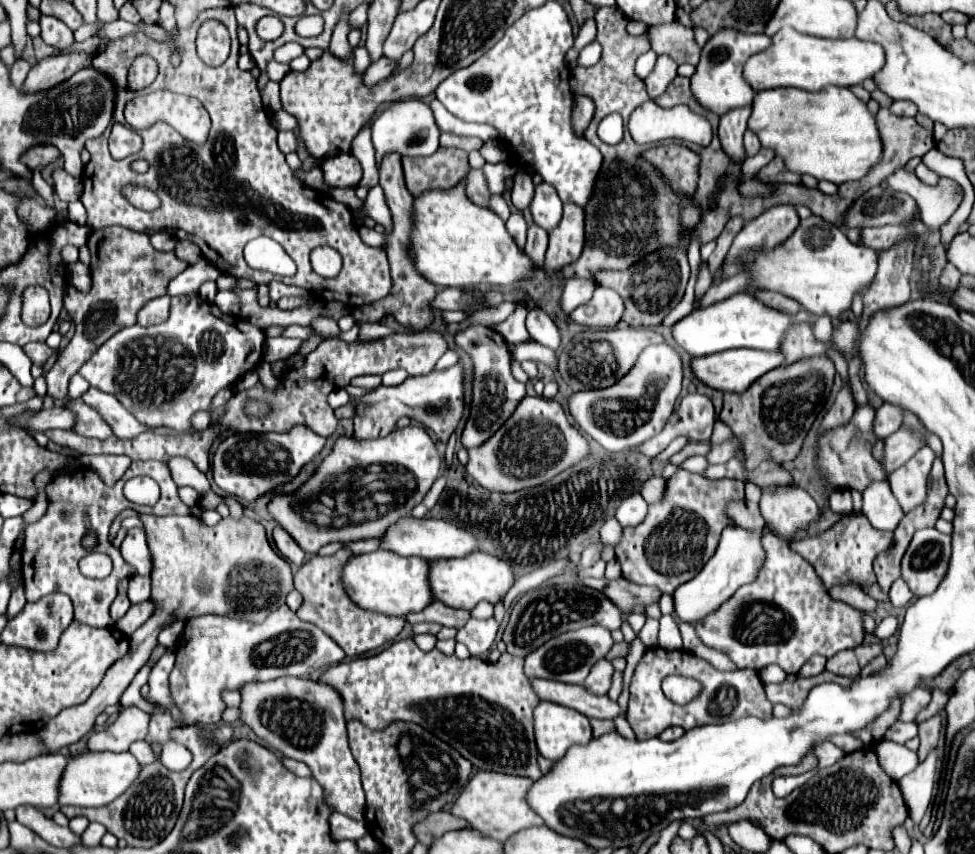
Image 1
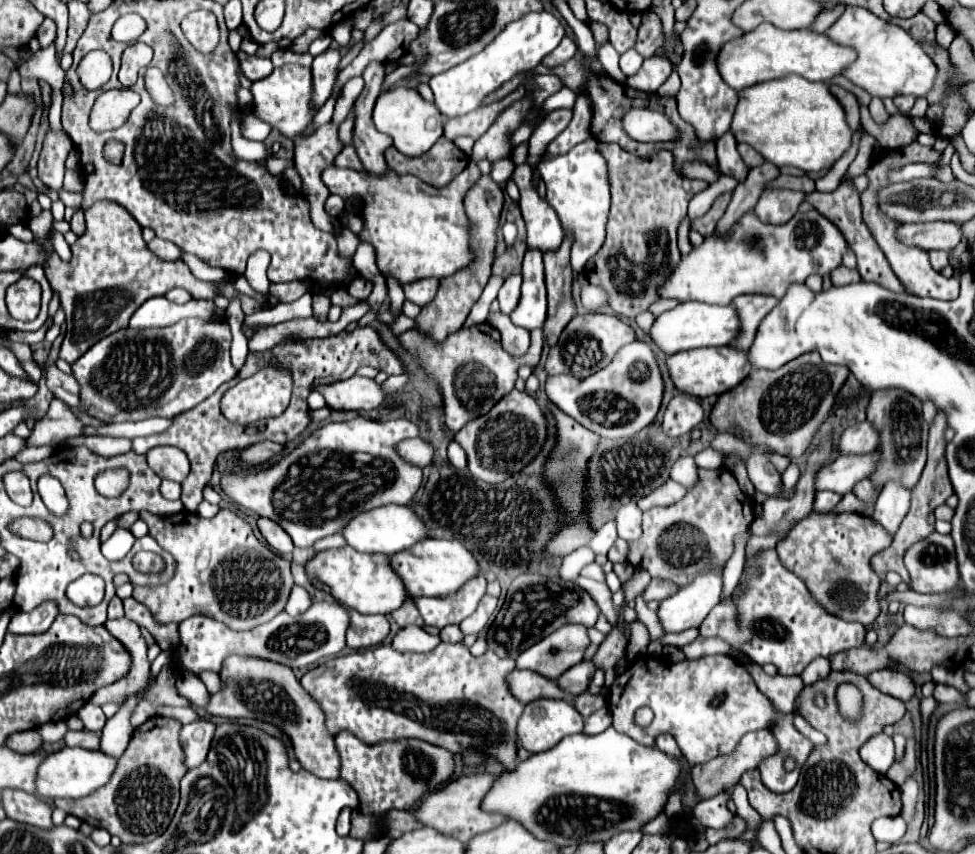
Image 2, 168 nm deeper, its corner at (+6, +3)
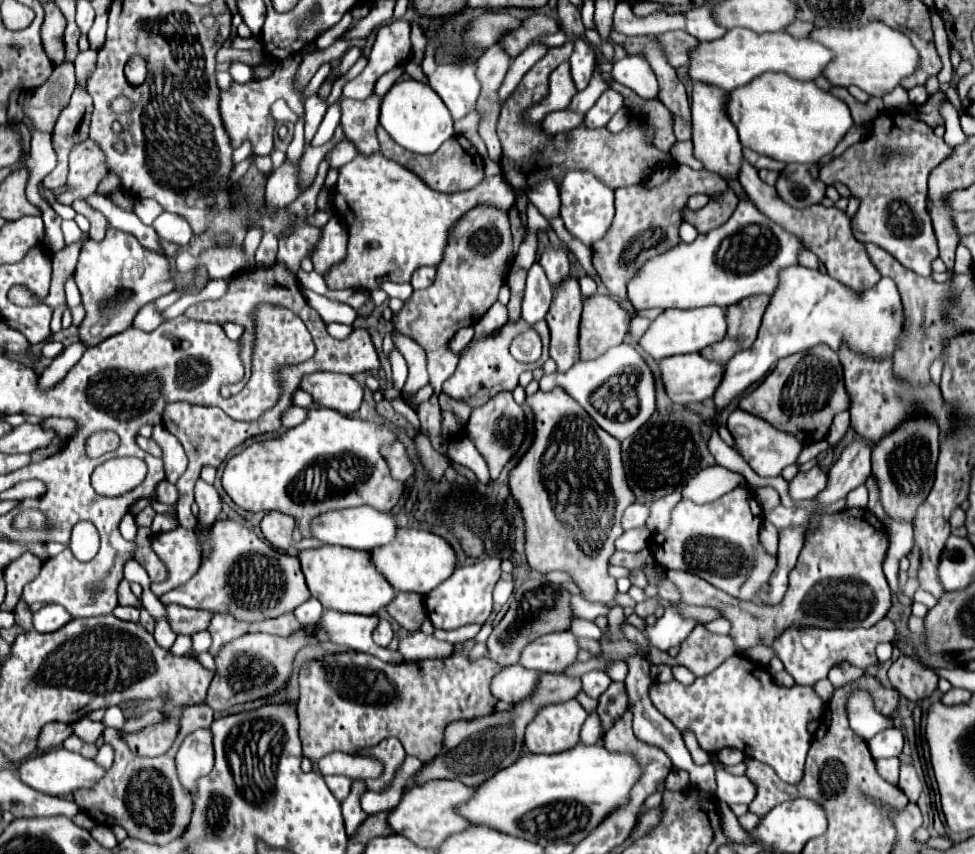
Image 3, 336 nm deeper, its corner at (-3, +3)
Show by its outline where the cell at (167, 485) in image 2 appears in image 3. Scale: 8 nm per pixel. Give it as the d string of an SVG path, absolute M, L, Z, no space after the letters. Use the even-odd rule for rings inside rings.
M164 481L158 487L158 501L160 503L168 503L168 505L176 505L176 501L178 501L178 489L176 489L176 485Z

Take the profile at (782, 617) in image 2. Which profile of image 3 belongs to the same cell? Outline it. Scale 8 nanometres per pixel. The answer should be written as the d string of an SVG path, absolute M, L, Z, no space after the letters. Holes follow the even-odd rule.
M882 619L878 621L878 625L864 629L820 629L820 627L800 627L800 625L792 625L788 629L784 629L776 641L772 643L772 649L776 653L776 657L784 663L784 669L794 677L794 681L798 685L814 685L816 681L824 679L826 673L842 663L848 661L860 669L866 669L866 665L870 665L870 661L878 661L876 659L876 645L880 641L892 641L894 639L894 631L896 625L890 619Z

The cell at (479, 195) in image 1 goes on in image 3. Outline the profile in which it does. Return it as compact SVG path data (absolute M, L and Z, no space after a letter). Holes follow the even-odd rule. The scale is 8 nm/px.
M478 205L468 211L454 233L450 233L450 245L442 265L438 265L436 281L424 289L414 291L404 303L404 309L394 315L394 327L412 337L428 355L428 375L434 391L440 391L442 383L454 373L458 355L450 349L450 341L458 329L474 325L498 299L498 291L504 285L512 265L512 235L508 211L494 205Z

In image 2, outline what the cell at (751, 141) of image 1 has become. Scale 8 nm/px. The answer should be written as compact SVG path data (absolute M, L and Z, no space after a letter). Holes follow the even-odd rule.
M739 143L737 145L737 151L743 157L743 161L747 163L747 167L757 167L757 165L763 165L765 163L765 159L751 145L747 145L747 143Z

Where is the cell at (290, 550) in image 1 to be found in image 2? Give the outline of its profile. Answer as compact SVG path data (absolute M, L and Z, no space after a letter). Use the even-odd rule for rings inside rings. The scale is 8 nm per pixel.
M259 517L259 519L257 519L257 527L259 527L261 535L265 537L265 541L267 541L279 555L285 555L285 557L291 555L291 551L293 551L293 541L291 541L291 537L289 537L275 521L269 521L269 519Z

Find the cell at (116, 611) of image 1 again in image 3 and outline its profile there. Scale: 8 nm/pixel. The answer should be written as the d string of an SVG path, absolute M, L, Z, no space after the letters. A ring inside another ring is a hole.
M118 605L116 609L114 609L114 615L118 617L118 619L122 619L122 621L134 621L134 623L138 623L138 609L132 609L132 607L122 607L122 605Z

